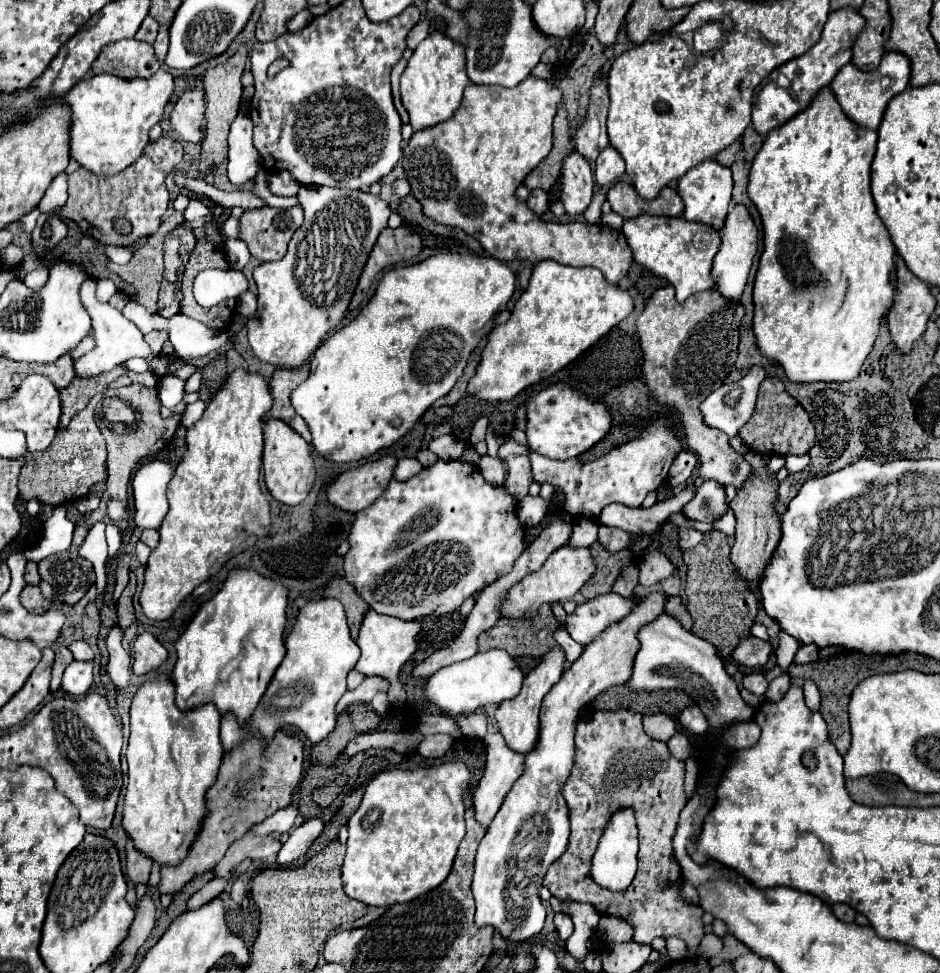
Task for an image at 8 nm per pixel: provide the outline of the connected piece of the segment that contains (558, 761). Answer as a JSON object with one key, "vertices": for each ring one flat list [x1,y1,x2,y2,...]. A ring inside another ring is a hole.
{"vertices":[[652,592,644,600,636,600,632,612,624,620,612,624,612,628,602,632,602,636,598,636,598,640,592,640,590,646,584,646,582,656,562,674,560,682,544,696,542,712,540,712,538,744,530,754,526,754,524,774,516,780,512,790,506,794,498,814,494,816,492,824,486,830,486,836,482,838,482,842,478,846,476,870,474,870,474,882,472,882,472,892,474,892,474,900,476,900,474,924,478,928,492,926,506,942,530,942,544,928,546,910,542,906,538,890,542,888,542,882,544,882,544,876,546,876,550,864,564,854,568,836,570,836,568,806,562,796,562,788,564,788,564,782,570,776,572,766,574,766,574,732,576,732,576,724,578,724,578,714,602,690,620,686,630,680,634,656,640,648,638,630,642,626,646,626,648,622,656,620,658,614,664,612,666,600,668,598,664,592]]}

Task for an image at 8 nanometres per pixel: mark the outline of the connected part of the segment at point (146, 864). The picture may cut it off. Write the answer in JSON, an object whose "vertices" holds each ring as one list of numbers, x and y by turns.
{"vertices":[[132,842,126,844,126,872,134,884,148,884,152,870,152,860,146,858,142,852,132,848]]}

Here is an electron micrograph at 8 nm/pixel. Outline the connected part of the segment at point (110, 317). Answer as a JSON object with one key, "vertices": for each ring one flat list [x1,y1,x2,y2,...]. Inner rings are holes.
{"vertices":[[88,278,88,280,82,284,80,296,82,296,84,308,88,310,88,314,90,314,90,318,92,318,92,330,94,330,96,346,94,346,88,354,80,356,80,358,74,362,76,376,78,376,78,378,94,378,94,376,100,376,100,374,102,374,102,368,106,368,106,372,108,372,108,370,112,370,114,366,118,366,118,364,122,364,124,360,134,358,134,356,144,358,144,360,148,362,150,370,152,370,158,378,166,376,166,374,168,374,168,368,170,368,170,364,172,364,172,360,174,360,174,356,152,354,152,350,150,350,150,346,144,342,142,332,138,330,138,326,132,324,130,320,126,320,120,310,112,308,110,304,98,302,96,296,94,296,94,292,96,292,96,284,94,284,92,278]]}

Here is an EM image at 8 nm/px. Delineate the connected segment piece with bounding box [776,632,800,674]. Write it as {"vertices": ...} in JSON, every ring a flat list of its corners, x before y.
{"vertices":[[782,632,780,634,780,646,778,646,778,650,776,650,776,664,782,668,782,672,784,674,788,674,788,666,792,664,792,660,794,660,794,654,796,654,796,650,798,650,798,640,796,638,792,638,792,636,788,636,786,632]]}

